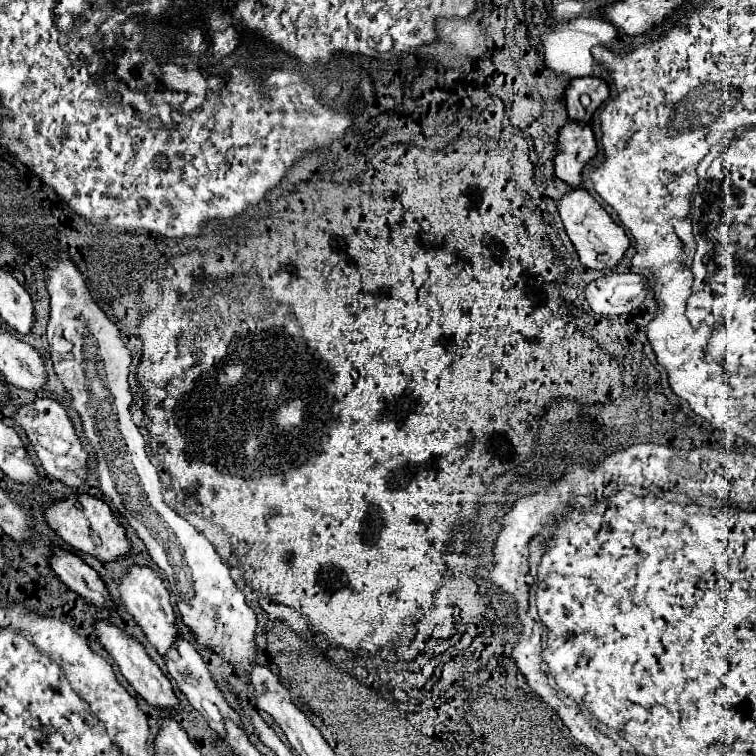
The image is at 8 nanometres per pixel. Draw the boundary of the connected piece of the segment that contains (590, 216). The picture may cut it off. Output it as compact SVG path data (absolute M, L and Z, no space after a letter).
M571 189L557 205L559 215L563 219L563 225L567 229L567 235L571 243L575 245L579 259L585 267L597 269L597 271L613 271L621 259L625 257L625 251L629 249L629 239L619 227L611 215L585 191L585 189Z

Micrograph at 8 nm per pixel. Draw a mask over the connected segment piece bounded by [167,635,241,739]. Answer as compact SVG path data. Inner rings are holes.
M181 635L177 637L177 649L181 653L181 657L177 661L167 661L167 669L169 669L169 675L177 681L177 687L181 693L187 695L189 703L207 719L209 727L221 735L221 739L225 737L225 721L233 721L241 727L241 717L237 715L237 711L227 703L223 691L217 687L217 683L213 681L213 675L209 673L207 669L207 663L203 661L203 657L193 649L191 643L187 643Z

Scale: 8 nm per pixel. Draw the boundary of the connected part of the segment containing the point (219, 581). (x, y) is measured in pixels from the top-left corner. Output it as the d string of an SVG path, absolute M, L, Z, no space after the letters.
M65 253L43 263L43 269L51 297L51 319L47 327L49 353L59 381L65 389L69 387L73 407L83 421L85 439L97 453L101 493L111 499L147 545L151 559L169 581L171 599L177 605L183 623L191 629L197 643L221 655L237 677L251 683L257 655L255 613L245 603L241 589L229 575L229 567L215 553L213 545L163 503L163 485L157 467L149 461L143 435L129 413L133 401L128 382L131 353L125 347L117 325L93 301L81 271Z

